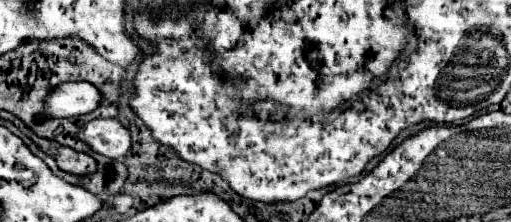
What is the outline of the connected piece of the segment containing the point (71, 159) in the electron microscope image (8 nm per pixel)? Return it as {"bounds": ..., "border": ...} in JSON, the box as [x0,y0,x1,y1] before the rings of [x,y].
{"bounds":[31,136,97,176],"border":[[[31,136],[31,140],[43,150],[43,152],[49,152],[55,160],[57,160],[57,166],[69,174],[77,174],[77,176],[87,176],[87,174],[93,174],[97,170],[97,162],[85,154],[85,152],[73,152],[73,148],[67,148],[55,140],[47,140],[47,138],[41,138],[41,136]]]}

